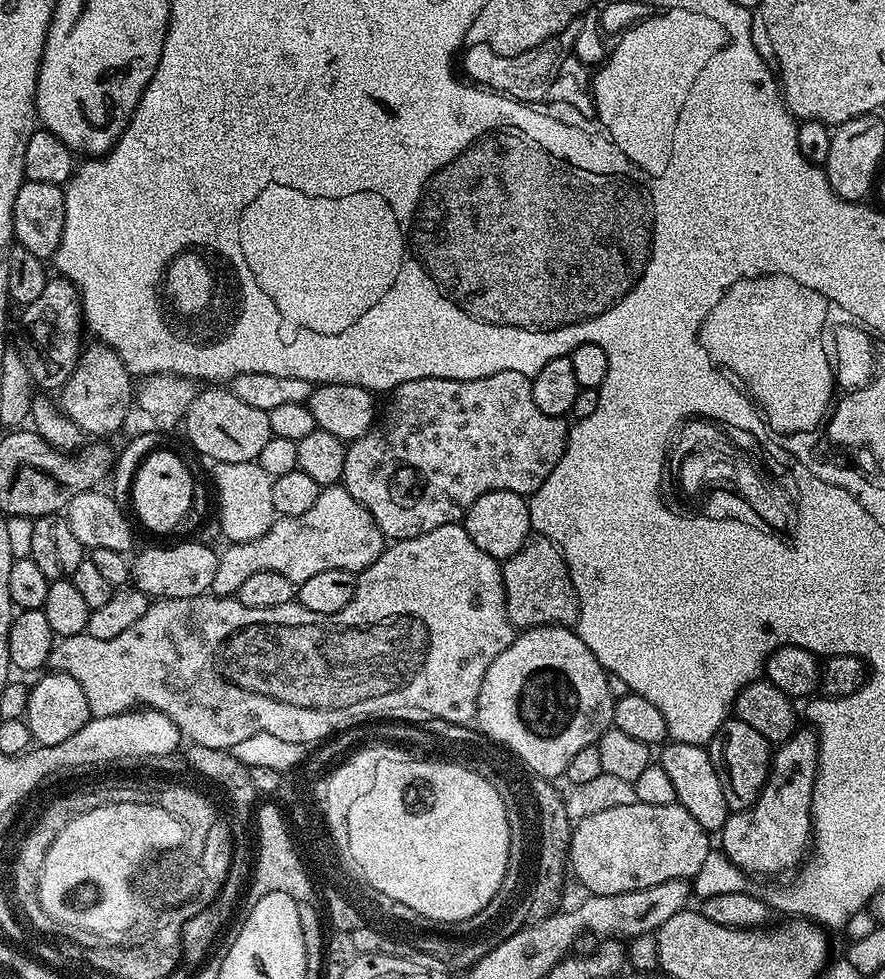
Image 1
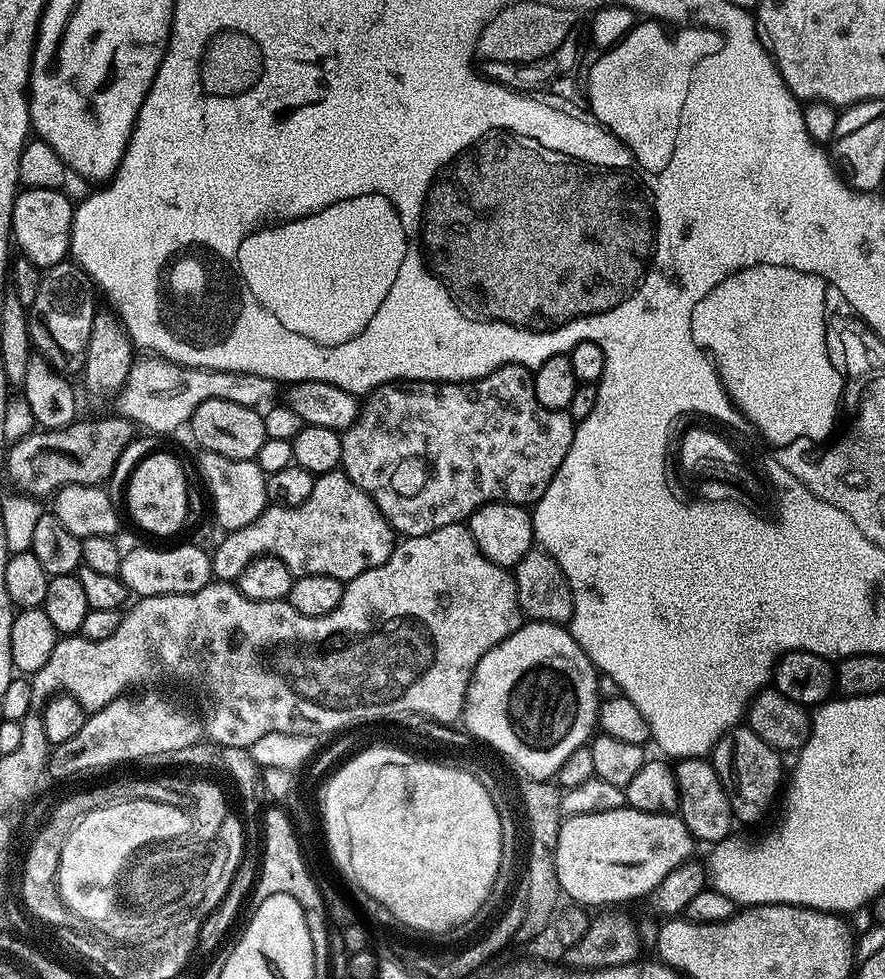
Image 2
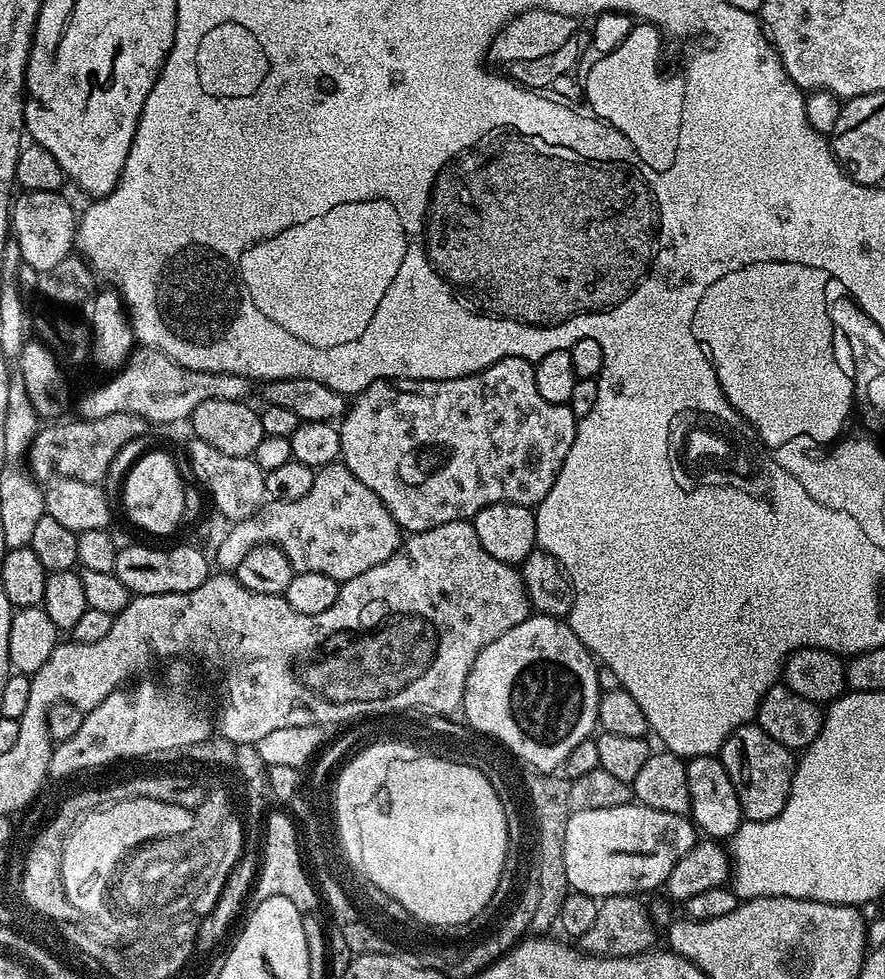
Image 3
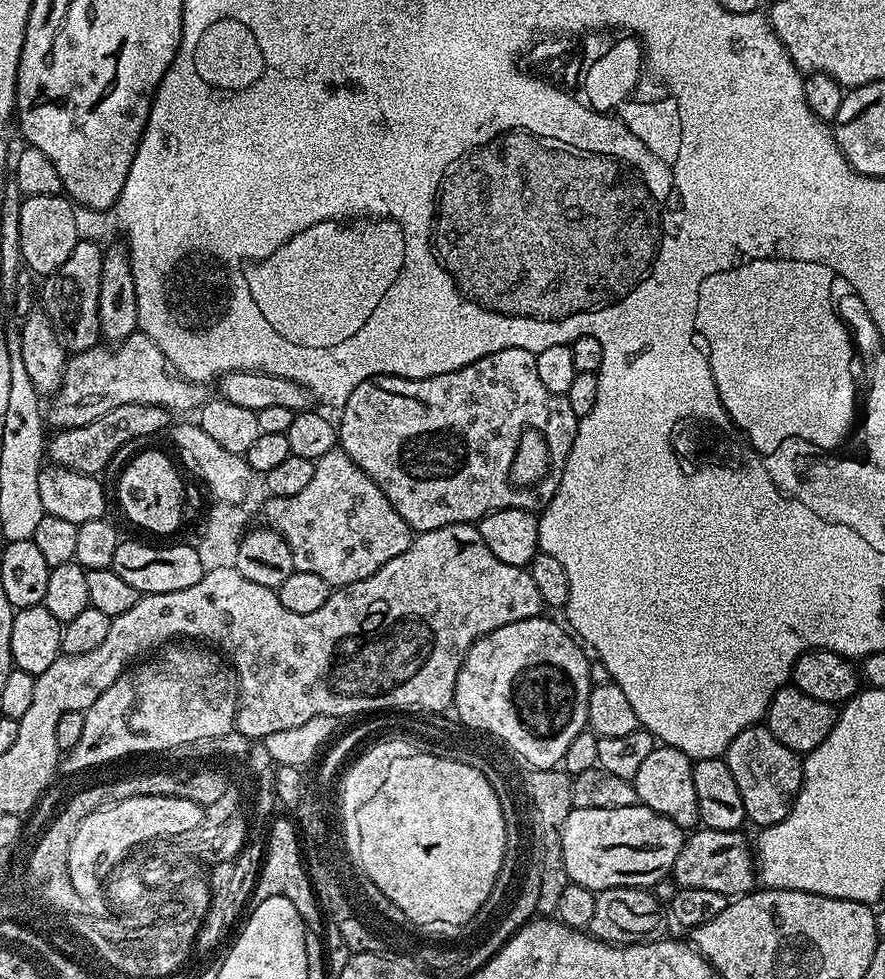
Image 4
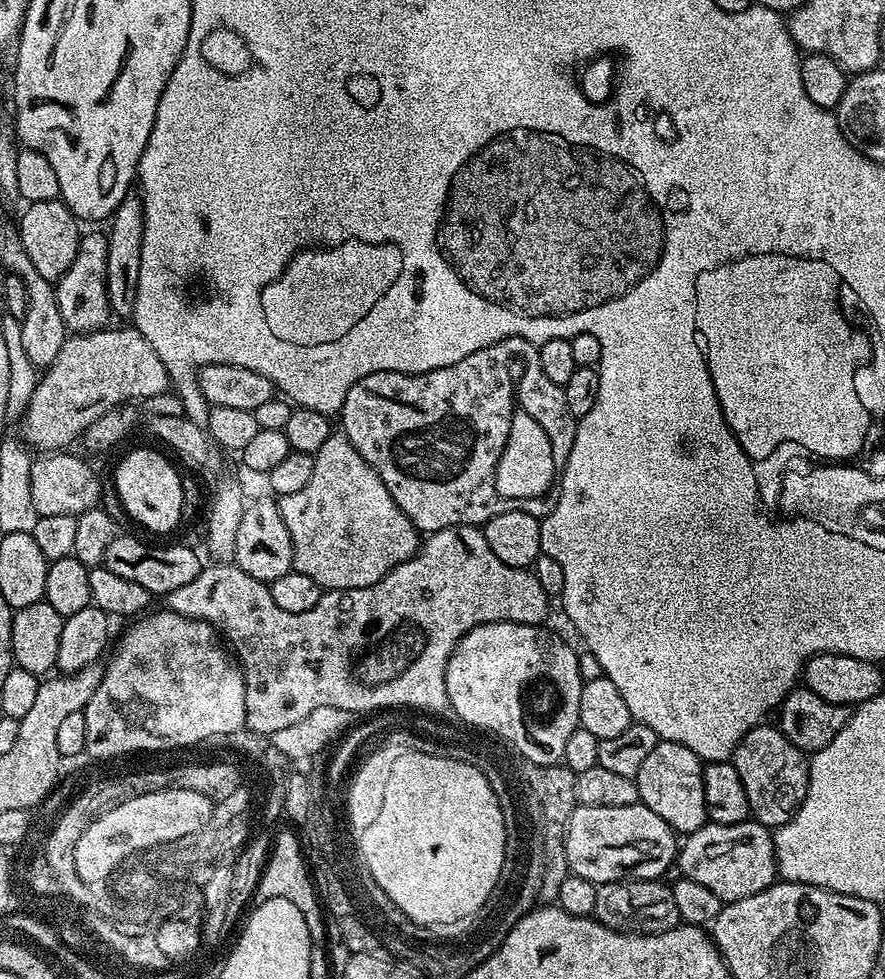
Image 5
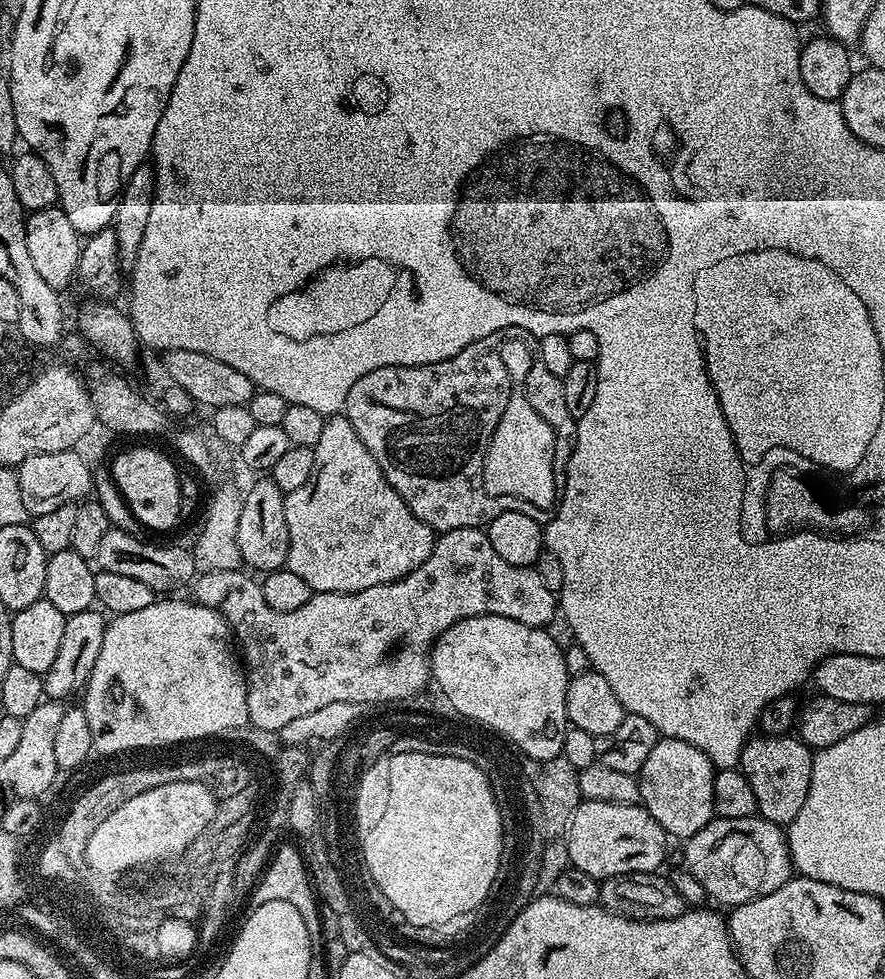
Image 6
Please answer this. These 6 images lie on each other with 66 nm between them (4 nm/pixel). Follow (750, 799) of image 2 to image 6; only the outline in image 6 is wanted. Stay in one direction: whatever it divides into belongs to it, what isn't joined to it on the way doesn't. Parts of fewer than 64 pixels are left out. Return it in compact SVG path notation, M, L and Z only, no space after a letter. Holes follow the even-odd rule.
M756 734L745 743L738 767L754 790L756 811L762 819L787 826L798 818L810 790L813 755L813 749L792 734Z

